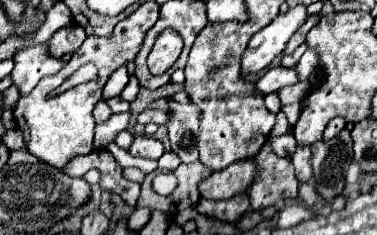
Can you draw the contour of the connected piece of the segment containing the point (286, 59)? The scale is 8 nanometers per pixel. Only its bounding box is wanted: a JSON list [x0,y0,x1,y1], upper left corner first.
[281,44,305,68]

